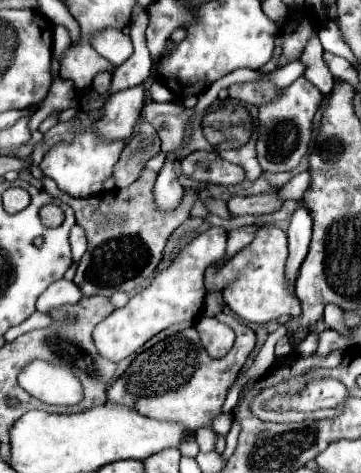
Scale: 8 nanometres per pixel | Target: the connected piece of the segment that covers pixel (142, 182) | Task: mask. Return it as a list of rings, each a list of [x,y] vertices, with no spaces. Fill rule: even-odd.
[[[145,169],[131,187],[105,191],[89,199],[71,199],[49,177],[43,177],[41,181],[43,181],[43,189],[49,195],[59,197],[61,201],[67,201],[73,207],[77,225],[81,225],[87,233],[89,249],[79,261],[77,275],[73,279],[75,285],[81,289],[83,297],[93,297],[93,295],[111,297],[115,291],[127,293],[139,287],[145,279],[149,279],[163,257],[163,249],[167,245],[169,235],[189,217],[189,209],[197,197],[195,189],[187,189],[181,205],[175,211],[161,213],[153,205],[155,173],[149,169]],[[109,215],[123,215],[123,221],[111,227]]]

